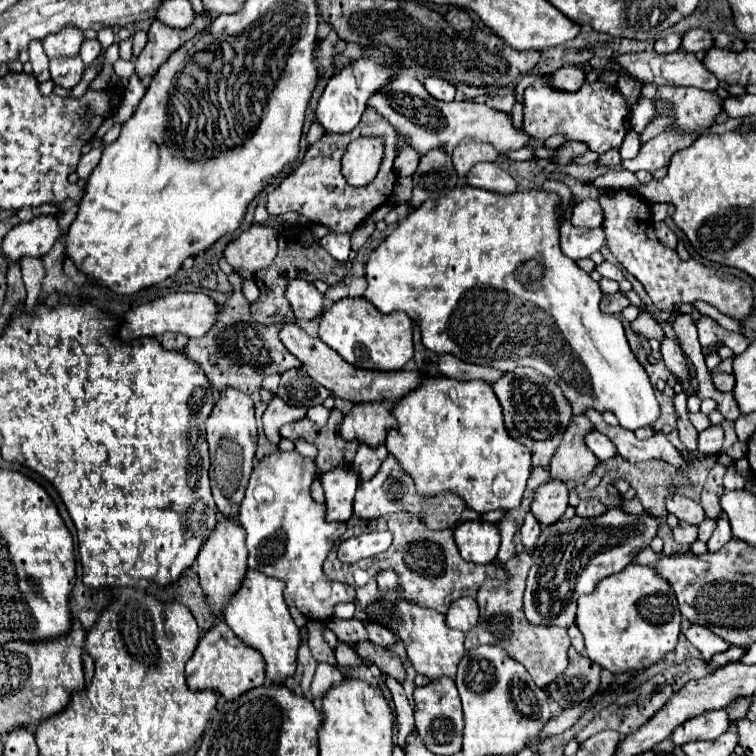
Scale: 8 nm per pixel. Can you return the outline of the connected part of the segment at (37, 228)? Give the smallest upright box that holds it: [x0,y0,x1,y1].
[2,216,60,262]

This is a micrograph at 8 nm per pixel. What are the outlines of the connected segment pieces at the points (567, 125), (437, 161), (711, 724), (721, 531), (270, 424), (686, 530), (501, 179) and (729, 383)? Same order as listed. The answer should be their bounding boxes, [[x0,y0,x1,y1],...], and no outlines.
[[524,78,630,154],[408,150,458,208],[672,708,730,746],[706,520,732,552],[262,396,306,444],[674,522,698,544],[468,162,520,194],[712,372,734,392]]

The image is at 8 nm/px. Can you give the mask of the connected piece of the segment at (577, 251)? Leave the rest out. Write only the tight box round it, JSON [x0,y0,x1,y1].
[558,220,606,260]

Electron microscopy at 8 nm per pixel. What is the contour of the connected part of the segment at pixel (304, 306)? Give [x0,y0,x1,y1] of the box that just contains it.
[286,280,324,320]

